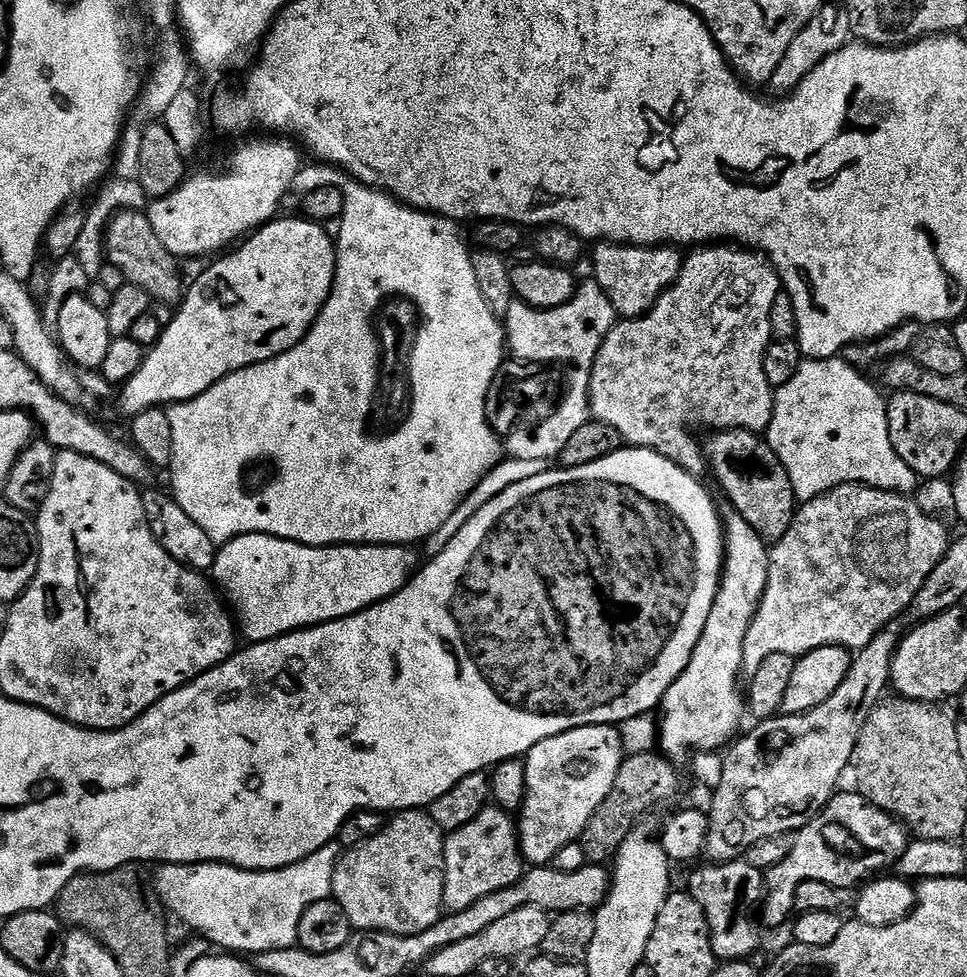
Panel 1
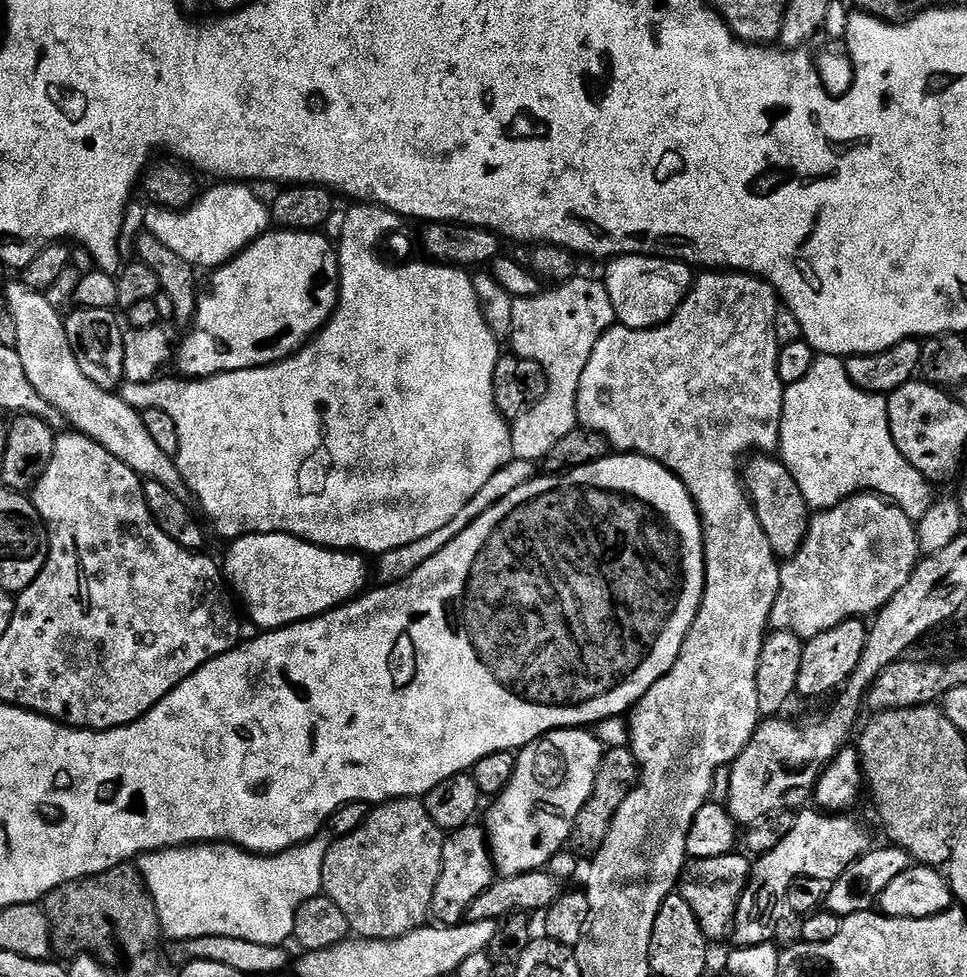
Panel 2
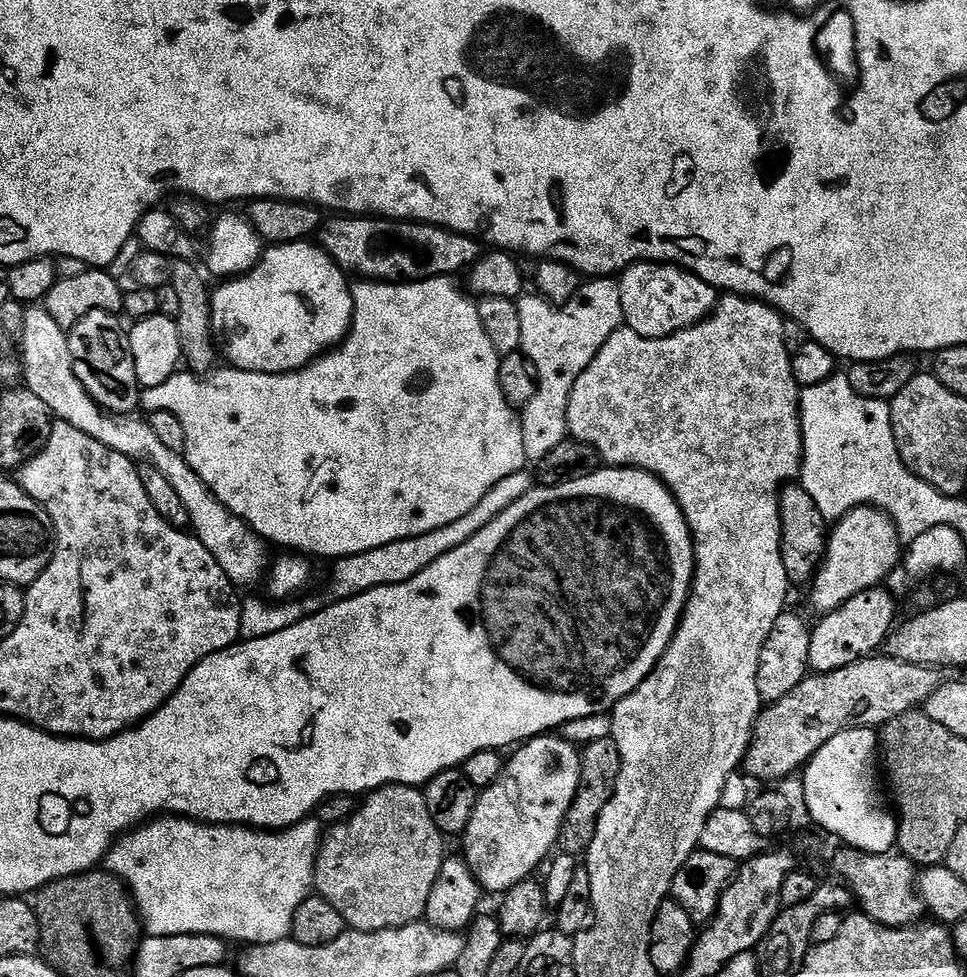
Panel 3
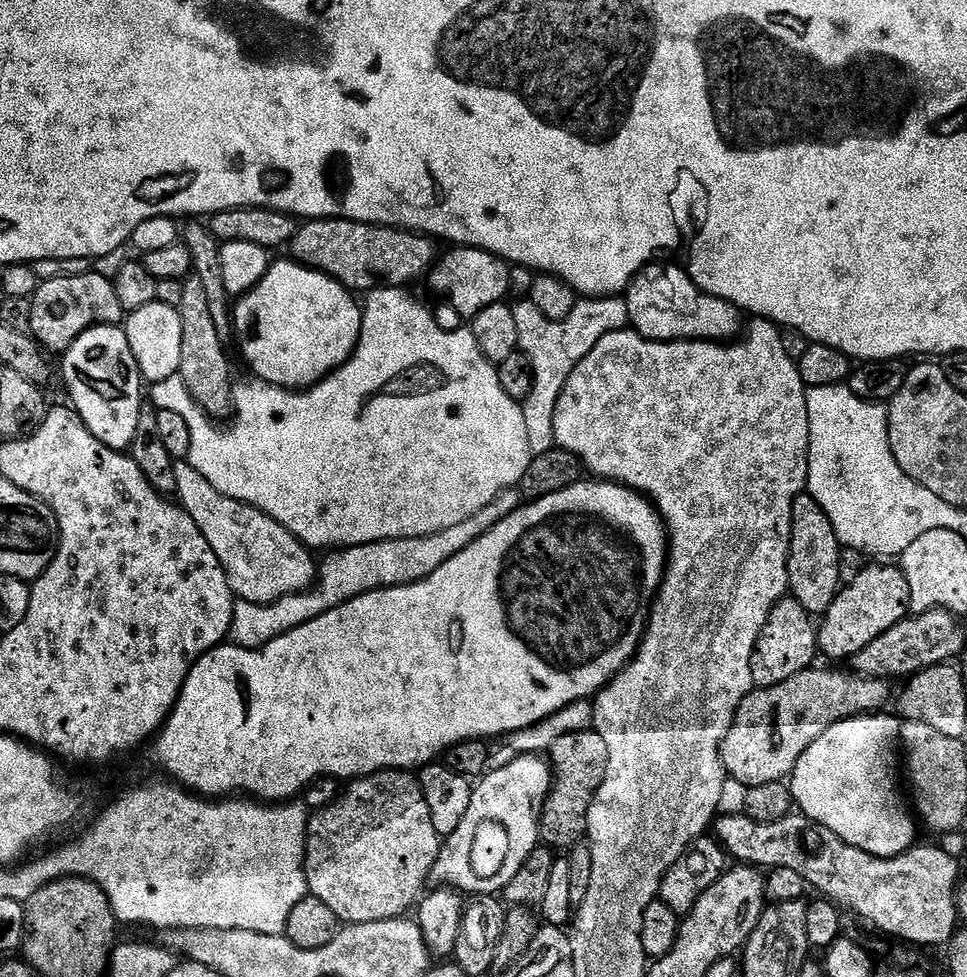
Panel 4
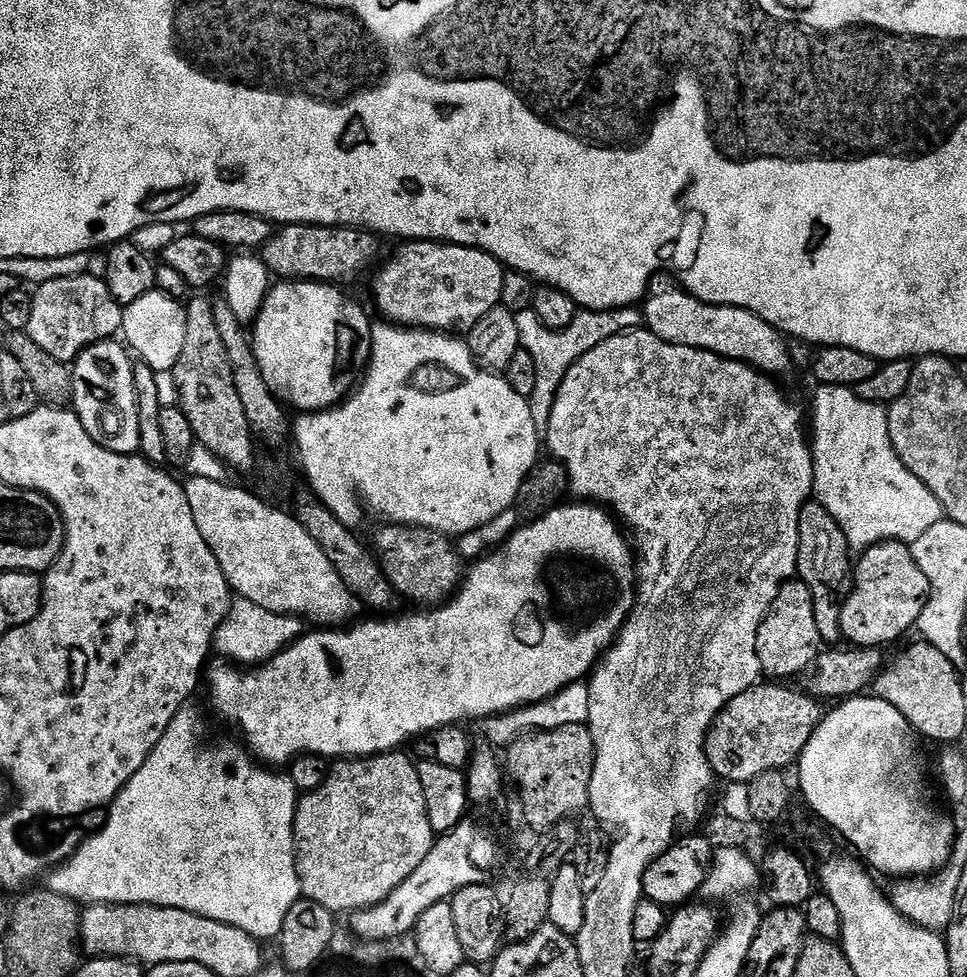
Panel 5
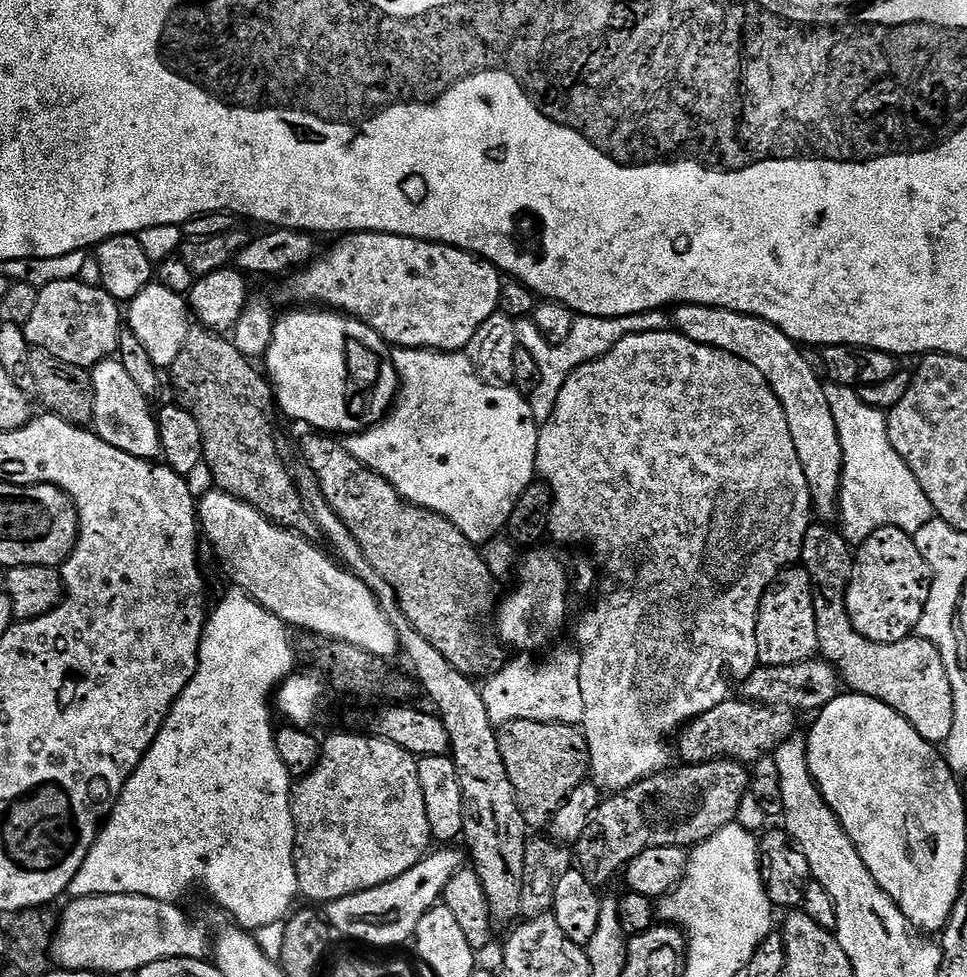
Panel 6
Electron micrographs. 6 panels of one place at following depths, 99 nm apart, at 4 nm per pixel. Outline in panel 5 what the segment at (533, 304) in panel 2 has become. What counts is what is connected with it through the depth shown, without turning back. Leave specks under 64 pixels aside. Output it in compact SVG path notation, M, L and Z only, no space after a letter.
M635 307L616 308L613 312L589 312L577 311L576 317L561 332L551 332L539 321L532 310L516 312L518 322L518 338L521 348L525 348L534 357L534 366L538 366L538 386L534 386L534 394L530 397L528 405L534 414L534 426L544 434L548 431L550 414L554 410L554 402L570 366L578 362L594 346L606 342L615 336L623 336L626 332L639 329L642 324L642 316Z

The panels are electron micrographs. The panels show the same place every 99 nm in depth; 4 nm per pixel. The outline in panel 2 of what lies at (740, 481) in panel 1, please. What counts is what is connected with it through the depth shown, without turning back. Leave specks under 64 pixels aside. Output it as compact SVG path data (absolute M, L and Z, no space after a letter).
M756 454L743 465L742 479L744 487L748 489L754 510L758 514L758 522L762 530L766 530L770 550L774 550L774 554L781 561L791 559L798 554L806 538L810 519L808 503L806 498L802 498L802 490L798 490L798 482L794 482L794 474L790 474L784 461L775 455Z

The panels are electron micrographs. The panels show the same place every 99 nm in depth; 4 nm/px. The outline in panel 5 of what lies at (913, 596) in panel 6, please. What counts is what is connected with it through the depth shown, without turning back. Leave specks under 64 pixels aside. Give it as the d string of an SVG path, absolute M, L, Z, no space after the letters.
M884 540L861 556L854 568L854 583L840 608L840 635L858 648L883 649L884 644L892 644L915 629L928 600L928 579L912 557L911 547L899 540Z

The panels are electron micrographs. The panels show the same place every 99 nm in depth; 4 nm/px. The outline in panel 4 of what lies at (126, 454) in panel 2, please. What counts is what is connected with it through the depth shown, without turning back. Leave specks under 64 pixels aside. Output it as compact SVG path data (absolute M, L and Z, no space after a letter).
M187 462L176 464L176 477L178 486L175 499L180 507L190 514L190 518L194 518L198 530L202 530L202 538L210 542L210 550L218 554L218 562L230 582L233 597L250 603L273 604L287 595L307 591L318 580L317 557L312 557L315 555L301 540L294 538L290 530L274 522L254 506L226 498L226 494L214 490L214 486L210 486L210 482L206 482L206 478L202 478L202 474L198 474L198 470L194 470Z

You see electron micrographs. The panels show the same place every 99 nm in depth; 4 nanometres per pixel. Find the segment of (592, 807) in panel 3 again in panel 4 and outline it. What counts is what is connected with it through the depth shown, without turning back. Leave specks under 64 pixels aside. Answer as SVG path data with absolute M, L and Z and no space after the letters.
M595 730L568 734L560 738L556 747L558 760L551 761L552 793L544 803L544 815L540 817L540 839L553 849L571 850L588 835L588 811L606 778L606 766L610 754L602 734Z

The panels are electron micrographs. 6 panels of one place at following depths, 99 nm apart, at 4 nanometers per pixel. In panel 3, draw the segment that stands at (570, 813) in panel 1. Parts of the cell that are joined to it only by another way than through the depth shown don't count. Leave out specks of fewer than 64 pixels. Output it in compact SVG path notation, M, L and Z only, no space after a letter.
M559 735L535 736L533 740L519 745L512 754L512 757L507 757L504 774L498 778L498 782L477 795L474 814L470 818L468 829L462 833L462 855L485 893L509 892L518 882L529 879L535 873L532 871L553 855L560 839L560 828L564 825L566 814L580 788L581 753L577 745L566 742Z

